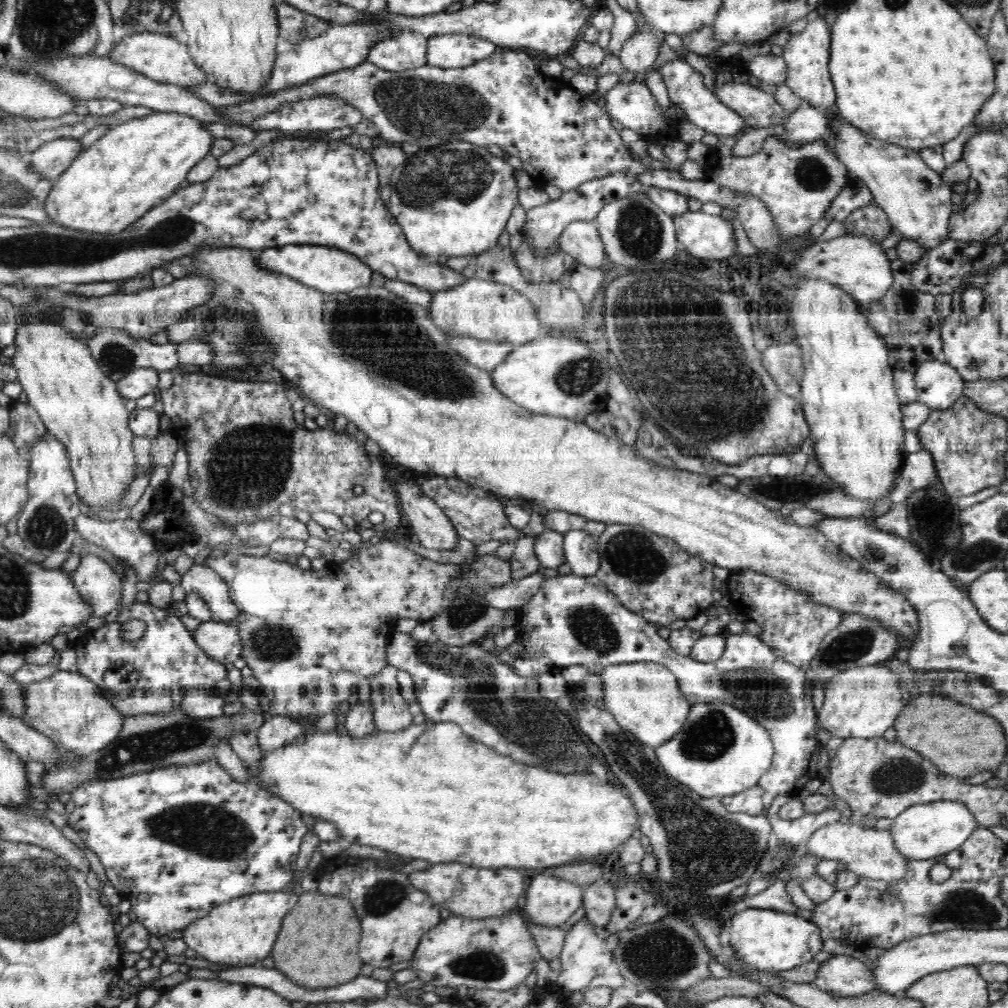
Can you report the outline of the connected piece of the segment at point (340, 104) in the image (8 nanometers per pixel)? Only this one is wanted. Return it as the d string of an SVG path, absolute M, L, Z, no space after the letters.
M332 94L313 95L312 98L302 98L300 102L290 102L288 106L277 107L276 110L269 111L261 118L253 119L248 127L258 131L276 128L289 133L321 132L344 126L356 126L362 122L363 114L351 103L344 102L342 98L335 98Z

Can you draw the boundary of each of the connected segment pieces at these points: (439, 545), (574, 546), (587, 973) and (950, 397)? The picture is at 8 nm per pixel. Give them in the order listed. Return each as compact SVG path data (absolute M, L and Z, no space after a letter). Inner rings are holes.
M400 476L400 486L396 486L396 490L400 510L419 543L428 550L455 550L457 530L436 502L422 492L415 479L411 481Z
M571 530L563 534L563 551L565 562L571 567L571 572L578 576L594 576L600 568L600 551L597 549L597 538L581 530Z
M586 917L566 929L567 933L563 940L563 950L560 956L561 970L557 978L557 986L560 986L565 992L569 992L588 987L592 978L606 972L606 968L612 964L614 958L613 952L606 945L606 939L598 937Z
M943 359L920 364L915 372L918 401L932 410L946 410L964 392L965 380Z

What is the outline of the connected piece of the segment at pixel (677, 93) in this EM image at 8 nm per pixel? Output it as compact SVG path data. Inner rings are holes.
M684 58L670 60L658 69L665 82L671 104L682 108L688 121L696 124L698 128L703 128L705 131L720 137L735 137L740 133L743 134L743 130L747 126L745 120L735 110L720 102L720 99L704 85L702 75L693 69Z

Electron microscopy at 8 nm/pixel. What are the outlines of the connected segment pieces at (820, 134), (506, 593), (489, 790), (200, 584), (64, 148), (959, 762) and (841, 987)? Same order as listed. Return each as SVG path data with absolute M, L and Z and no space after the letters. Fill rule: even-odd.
M801 104L794 112L789 114L785 124L785 137L780 141L793 140L794 142L814 142L814 140L827 140L828 113L822 113L812 105Z
M540 571L521 578L519 581L510 581L508 584L494 587L482 592L482 597L494 608L506 611L518 609L526 604L544 582L544 574Z
M452 722L410 724L402 730L373 731L372 735L364 739L356 739L348 734L338 732L316 732L314 736L306 738L304 744L300 740L278 747L274 751L266 751L261 756L262 776L258 776L258 782L264 782L262 786L272 790L280 796L280 800L286 800L300 814L310 815L318 821L330 822L340 830L339 841L345 845L352 843L364 844L364 846L376 846L384 851L398 854L409 860L421 858L428 863L460 862L466 866L488 867L512 866L512 868L542 869L548 866L560 866L568 862L584 862L598 854L606 855L620 850L626 838L634 834L639 826L638 816L632 800L624 796L622 788L616 788L610 782L598 780L594 774L552 774L550 770L540 770L540 766L524 766L520 762L512 762L512 758L504 758L496 753L496 750L488 748L477 742L474 738L463 734L460 725Z
M192 565L181 576L181 586L188 593L198 593L212 611L216 621L232 621L240 614L237 604L230 598L228 583L206 565Z
M59 138L39 146L29 154L29 161L43 178L56 181L83 150L79 139Z
M924 694L912 698L916 700L905 706L893 726L899 742L912 750L920 750L924 758L932 758L932 762L936 762L936 766L940 766L946 774L973 776L982 770L998 772L1000 764L1006 759L1007 739L997 720L948 697ZM922 740L924 748L918 746Z
M836 955L822 962L812 983L820 990L840 997L876 990L876 982L868 967L860 960L845 955Z

